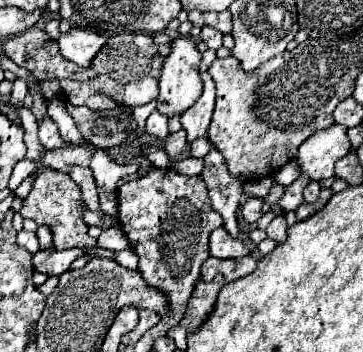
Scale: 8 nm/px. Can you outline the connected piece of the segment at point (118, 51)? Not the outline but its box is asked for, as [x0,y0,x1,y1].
[59,34,167,106]

